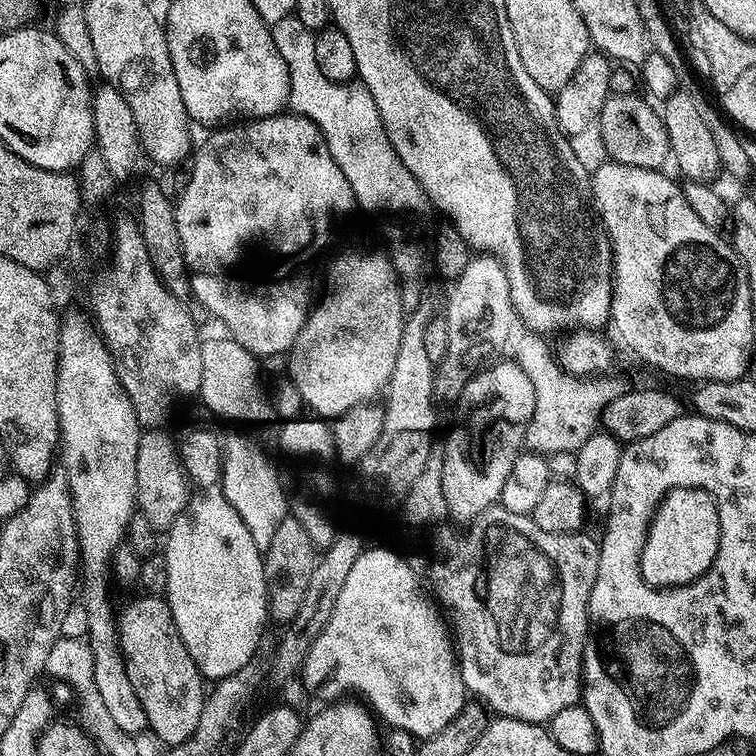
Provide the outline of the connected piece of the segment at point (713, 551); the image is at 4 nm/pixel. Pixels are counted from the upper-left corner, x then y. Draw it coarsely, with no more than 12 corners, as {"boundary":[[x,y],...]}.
{"boundary":[[705,488],[656,506],[640,555],[652,588],[698,579],[718,554]]}

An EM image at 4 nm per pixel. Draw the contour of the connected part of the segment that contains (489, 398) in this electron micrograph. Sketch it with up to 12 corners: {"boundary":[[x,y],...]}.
{"boundary":[[500,358],[460,395],[442,498],[468,526],[525,447],[534,388]]}

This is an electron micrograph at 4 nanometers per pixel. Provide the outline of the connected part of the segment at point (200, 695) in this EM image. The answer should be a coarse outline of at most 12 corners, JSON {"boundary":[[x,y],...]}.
{"boundary":[[167,599],[119,609],[126,674],[151,734],[186,742],[205,679]]}

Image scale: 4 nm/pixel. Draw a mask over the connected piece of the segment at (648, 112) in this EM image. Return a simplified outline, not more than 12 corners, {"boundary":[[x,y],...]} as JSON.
{"boundary":[[609,95],[600,140],[618,164],[663,169],[664,117],[643,95]]}

